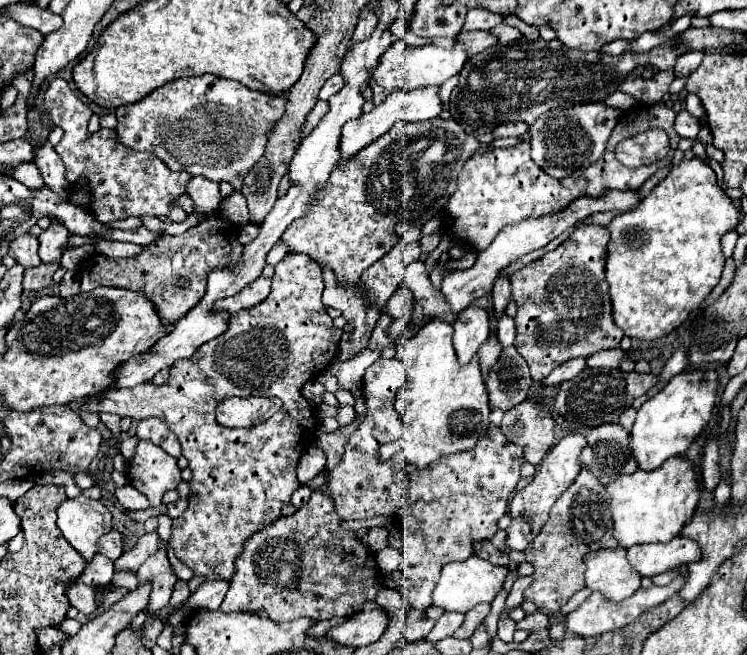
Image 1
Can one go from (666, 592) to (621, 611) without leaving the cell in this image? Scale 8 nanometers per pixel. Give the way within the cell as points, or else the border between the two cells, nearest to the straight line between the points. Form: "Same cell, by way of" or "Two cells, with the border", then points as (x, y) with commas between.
Same cell, by way of (643, 595)

